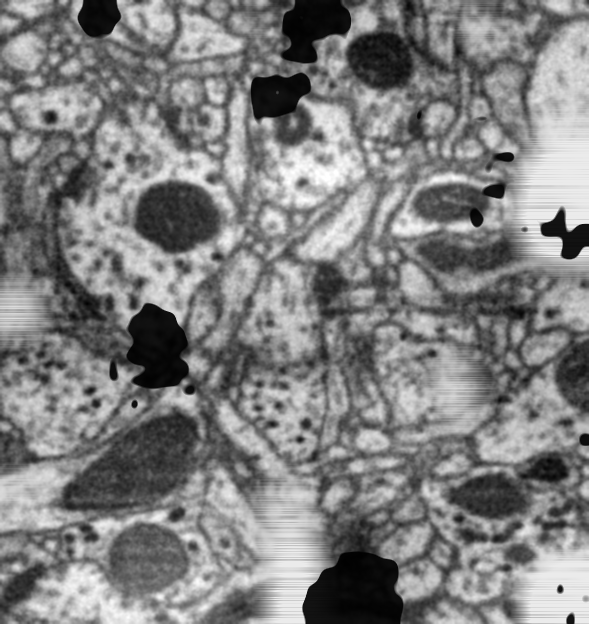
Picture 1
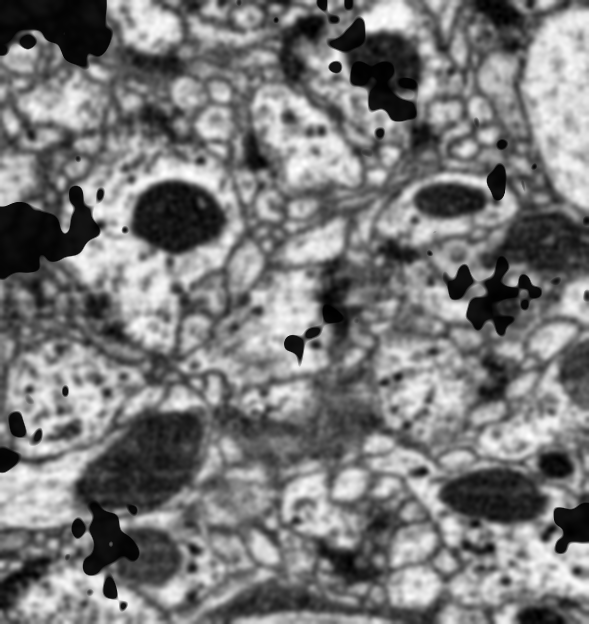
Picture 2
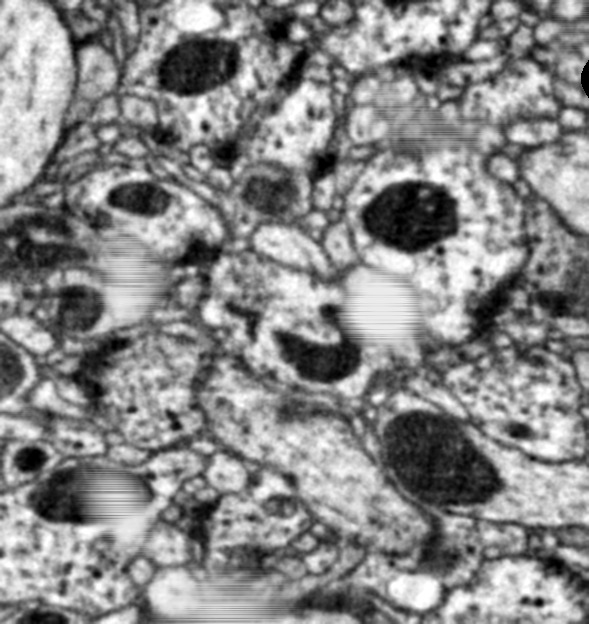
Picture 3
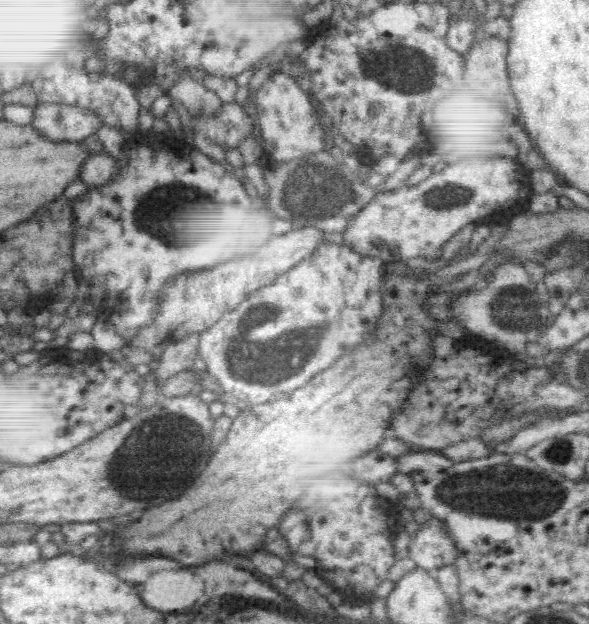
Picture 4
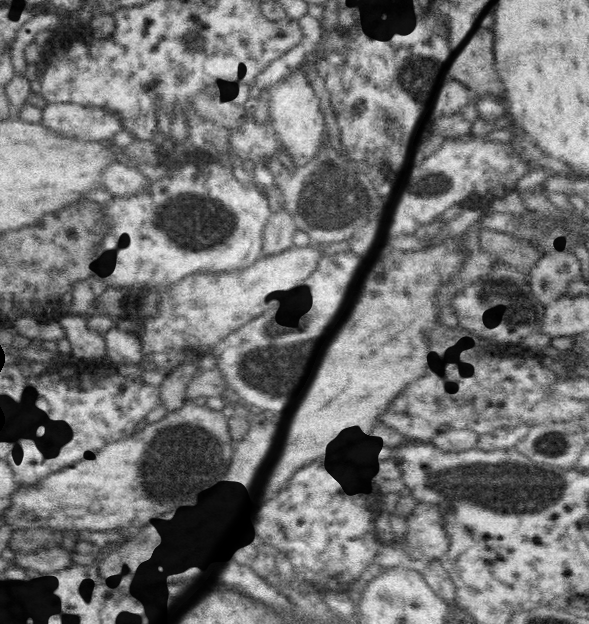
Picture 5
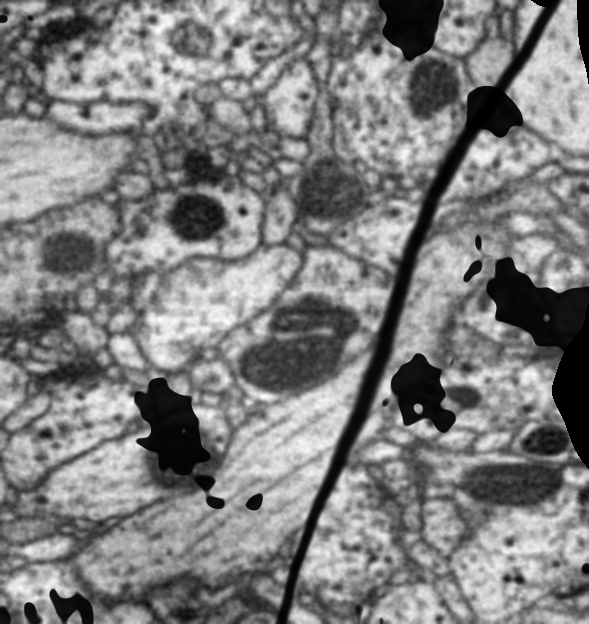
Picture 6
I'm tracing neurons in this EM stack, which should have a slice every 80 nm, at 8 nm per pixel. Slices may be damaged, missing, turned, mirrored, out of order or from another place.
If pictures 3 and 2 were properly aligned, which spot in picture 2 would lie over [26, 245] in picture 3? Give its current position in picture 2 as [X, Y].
[562, 245]

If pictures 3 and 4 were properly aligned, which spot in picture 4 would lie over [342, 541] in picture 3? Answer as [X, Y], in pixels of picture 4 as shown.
[246, 541]

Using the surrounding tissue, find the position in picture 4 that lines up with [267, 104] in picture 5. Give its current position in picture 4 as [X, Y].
[254, 97]

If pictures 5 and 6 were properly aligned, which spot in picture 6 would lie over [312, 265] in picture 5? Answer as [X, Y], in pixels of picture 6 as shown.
[307, 261]

